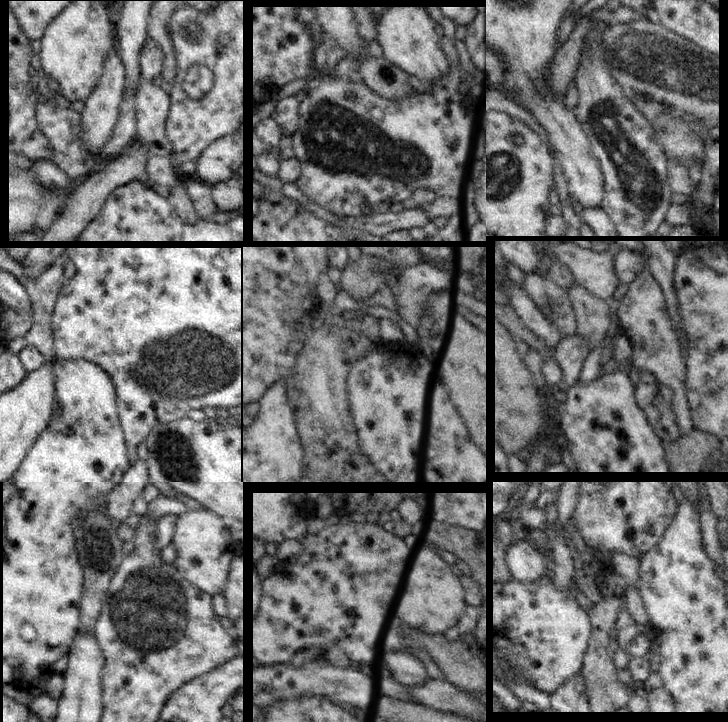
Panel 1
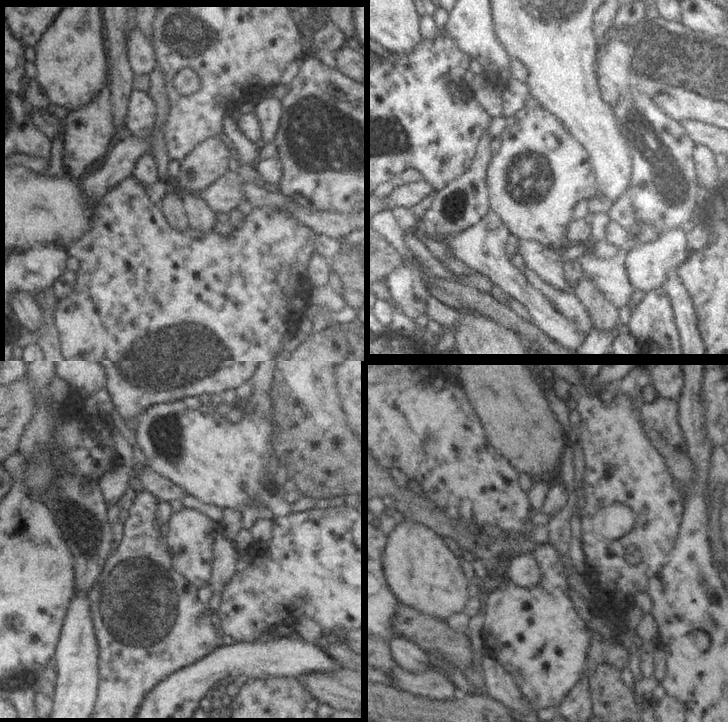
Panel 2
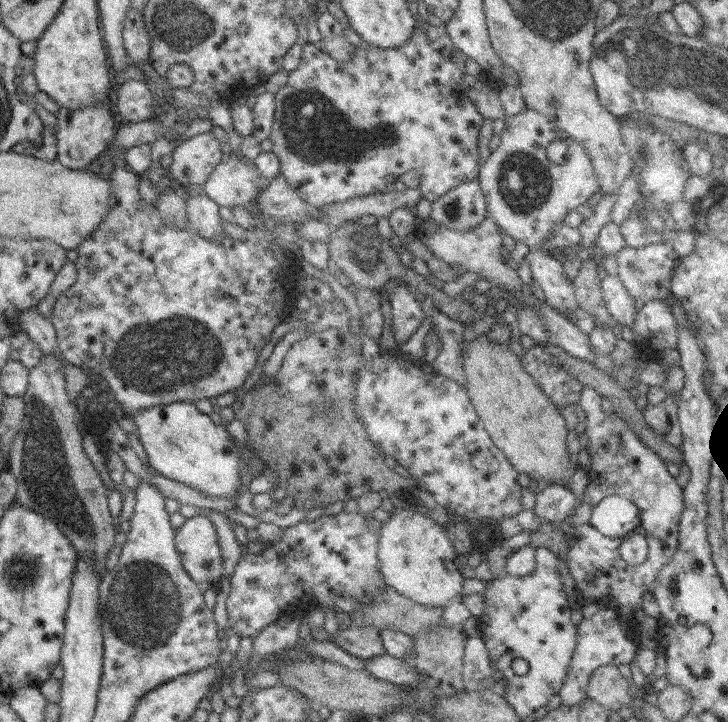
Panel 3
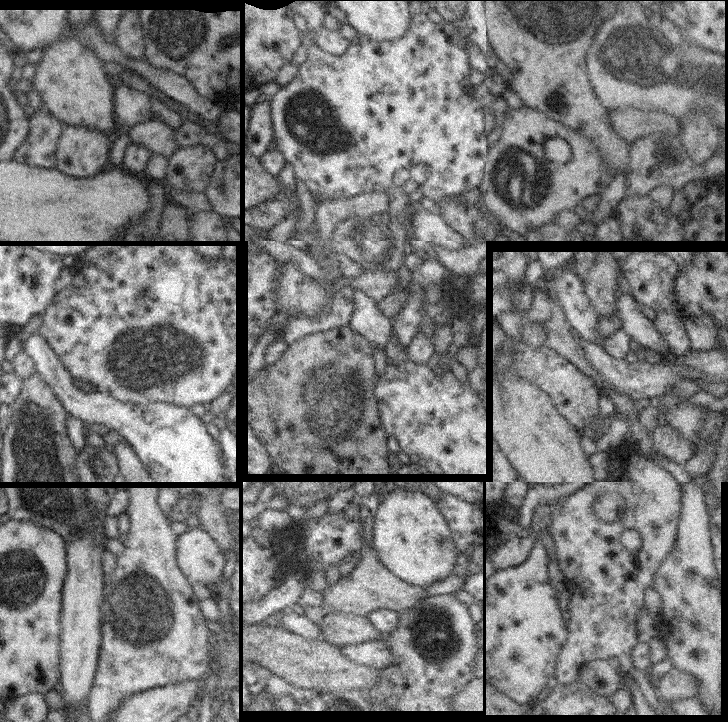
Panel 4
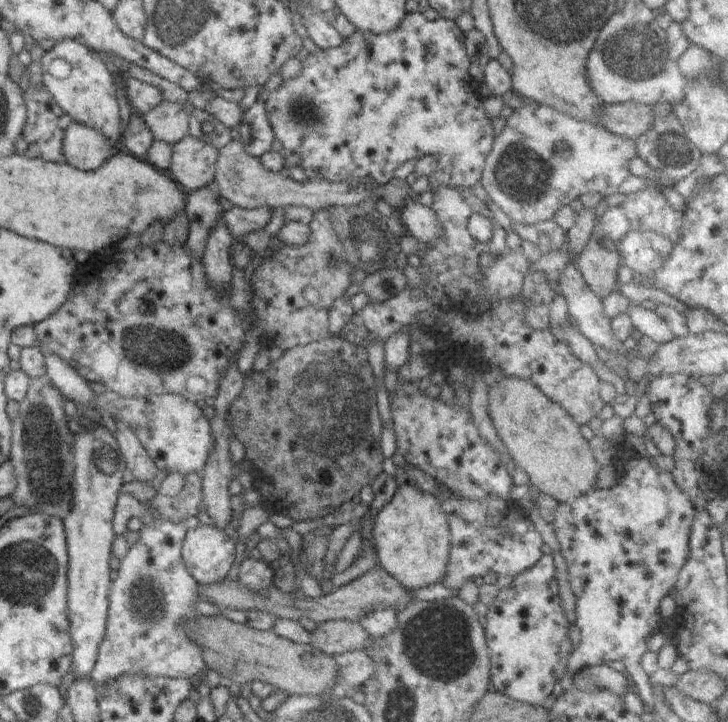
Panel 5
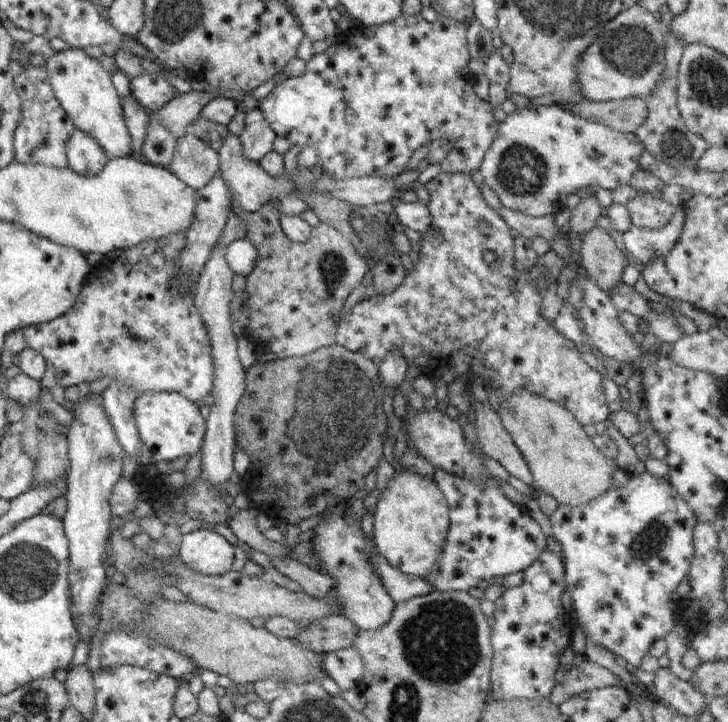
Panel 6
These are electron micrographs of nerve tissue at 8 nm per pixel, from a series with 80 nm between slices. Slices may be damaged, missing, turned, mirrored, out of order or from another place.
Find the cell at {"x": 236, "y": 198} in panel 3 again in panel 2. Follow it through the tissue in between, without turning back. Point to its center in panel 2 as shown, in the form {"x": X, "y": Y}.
{"x": 224, "y": 195}

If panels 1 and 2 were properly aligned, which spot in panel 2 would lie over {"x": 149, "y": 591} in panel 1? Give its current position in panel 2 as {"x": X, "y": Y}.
{"x": 137, "y": 587}

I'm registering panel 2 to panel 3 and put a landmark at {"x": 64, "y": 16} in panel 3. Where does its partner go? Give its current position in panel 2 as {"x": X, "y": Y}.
{"x": 68, "y": 22}

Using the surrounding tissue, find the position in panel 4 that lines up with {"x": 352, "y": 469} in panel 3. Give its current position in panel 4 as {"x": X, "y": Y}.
{"x": 357, "y": 461}

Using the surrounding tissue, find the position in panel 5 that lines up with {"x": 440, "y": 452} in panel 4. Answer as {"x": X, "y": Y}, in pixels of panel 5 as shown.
{"x": 435, "y": 460}

